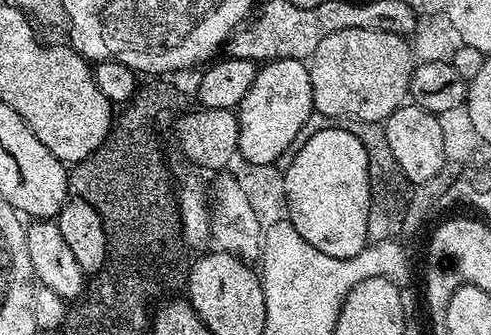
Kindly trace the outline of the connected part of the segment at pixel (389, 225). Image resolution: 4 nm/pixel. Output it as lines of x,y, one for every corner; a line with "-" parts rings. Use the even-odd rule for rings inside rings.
345,120
344,126
352,132
356,141
364,145
364,153
368,157
368,185
370,186
370,208
368,209
367,240
370,243
383,243
389,239
397,240
402,235
404,215
408,210
412,184
404,177
404,169
396,161
392,149
388,146
386,128
380,123
368,121

